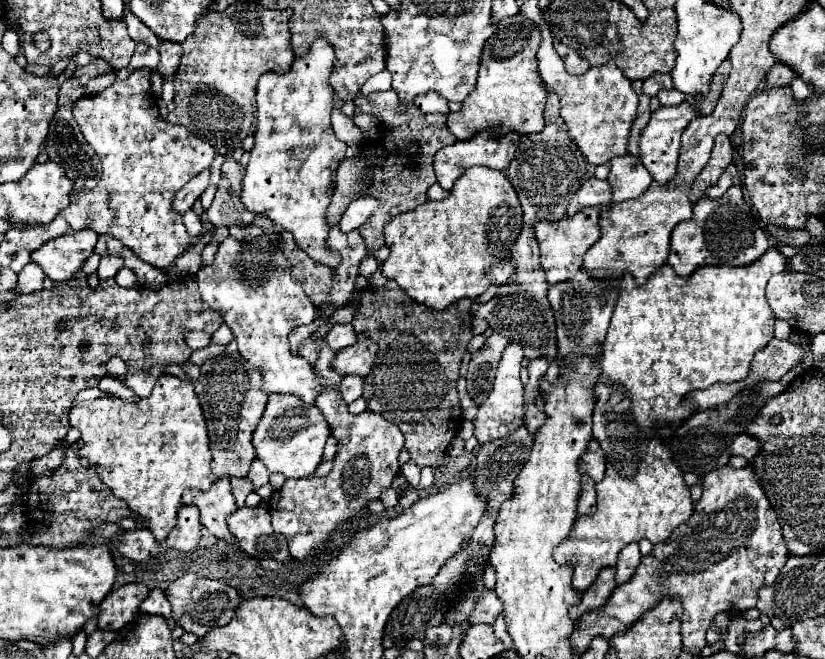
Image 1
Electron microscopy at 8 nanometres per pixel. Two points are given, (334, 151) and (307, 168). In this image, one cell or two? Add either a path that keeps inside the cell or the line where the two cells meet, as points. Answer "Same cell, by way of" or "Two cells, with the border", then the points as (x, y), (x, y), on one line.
Same cell, by way of (319, 153)

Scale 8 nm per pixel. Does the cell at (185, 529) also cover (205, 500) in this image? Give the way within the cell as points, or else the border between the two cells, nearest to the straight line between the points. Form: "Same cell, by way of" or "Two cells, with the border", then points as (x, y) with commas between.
Two cells, with the border (182, 504), (192, 505), (199, 509), (200, 520), (204, 528)

